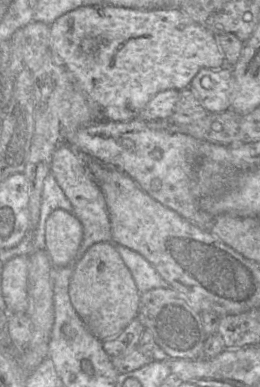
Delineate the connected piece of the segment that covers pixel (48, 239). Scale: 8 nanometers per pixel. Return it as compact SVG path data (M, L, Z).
M56 209L47 218L45 243L53 266L67 266L74 262L83 238L79 219L66 210Z

